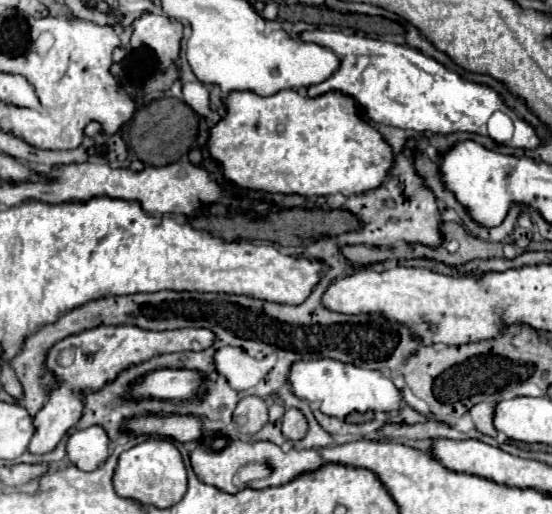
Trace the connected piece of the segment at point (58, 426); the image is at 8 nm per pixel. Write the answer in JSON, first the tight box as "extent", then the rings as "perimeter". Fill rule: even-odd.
{"extent":[28,325,214,455],"perimeter":[[[132,325],[120,327],[98,327],[92,331],[84,331],[64,341],[56,343],[50,353],[46,367],[56,375],[58,387],[50,391],[46,405],[34,417],[34,437],[28,445],[28,453],[44,455],[56,449],[56,445],[66,437],[66,433],[78,423],[82,417],[82,393],[90,389],[104,387],[110,379],[114,379],[122,369],[142,363],[154,355],[174,353],[174,351],[202,351],[214,343],[214,333],[208,329],[176,329],[176,331],[144,331]],[[70,349],[74,353],[74,361],[68,367],[58,367],[58,355]]]}

